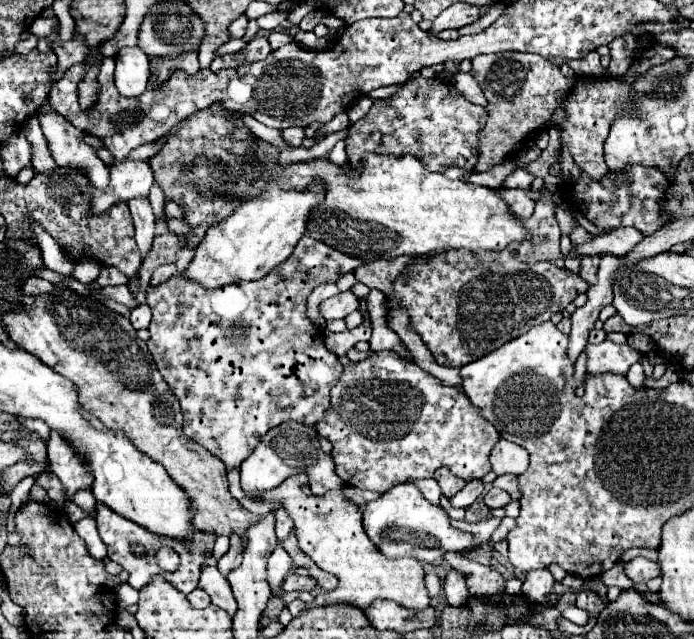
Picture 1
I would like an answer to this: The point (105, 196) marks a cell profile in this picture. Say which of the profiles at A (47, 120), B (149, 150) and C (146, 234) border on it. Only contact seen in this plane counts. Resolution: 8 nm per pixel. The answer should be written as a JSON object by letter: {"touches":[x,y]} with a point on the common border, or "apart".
{"A":{"touches":[108,182]},"B":{"touches":[137,160]},"C":{"touches":[135,196]}}

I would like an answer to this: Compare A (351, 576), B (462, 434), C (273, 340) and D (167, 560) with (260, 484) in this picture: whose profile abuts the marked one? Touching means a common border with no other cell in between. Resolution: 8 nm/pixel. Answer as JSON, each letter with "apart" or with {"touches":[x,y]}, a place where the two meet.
{"A":{"touches":[283,481]},"B":{"touches":[335,471]},"C":{"touches":[269,430]},"D":"apart"}

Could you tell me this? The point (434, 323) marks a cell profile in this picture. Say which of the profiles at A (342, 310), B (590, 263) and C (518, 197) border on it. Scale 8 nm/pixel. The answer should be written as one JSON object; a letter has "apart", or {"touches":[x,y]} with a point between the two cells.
{"A":"apart","B":{"touches":[584,279]},"C":{"touches":[531,214]}}

